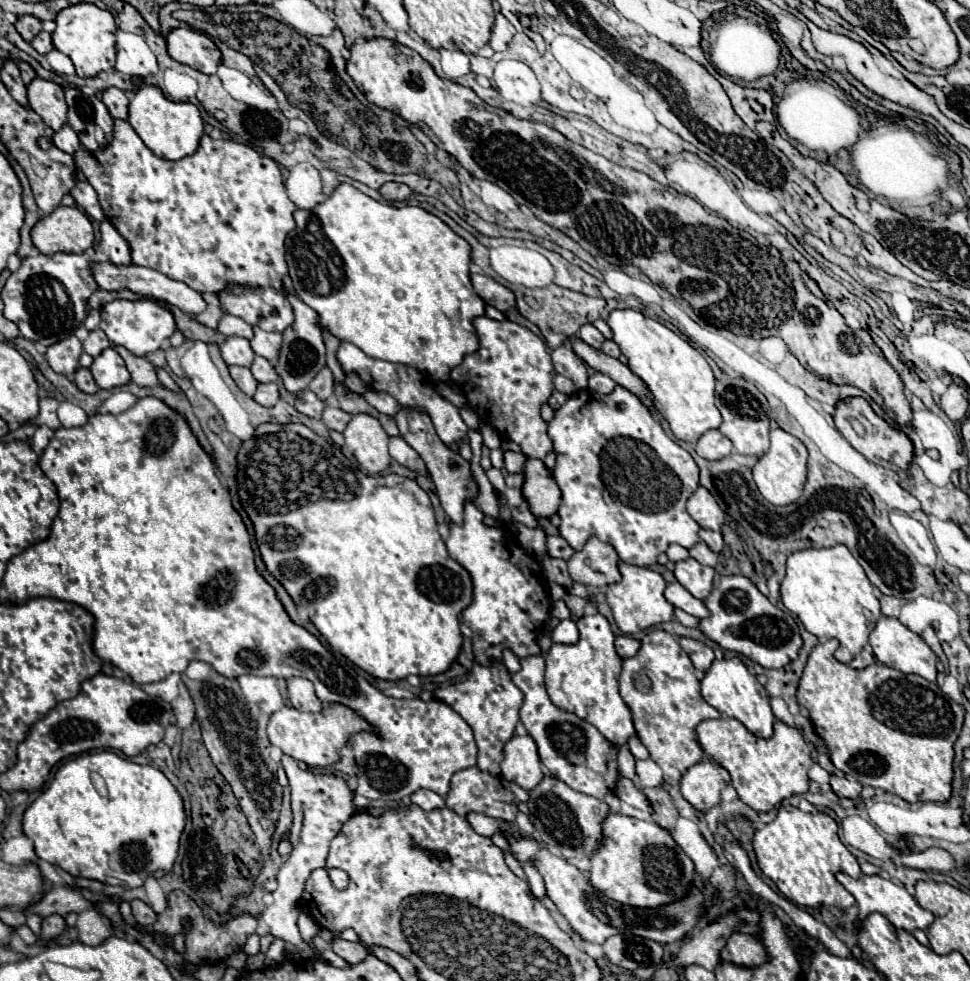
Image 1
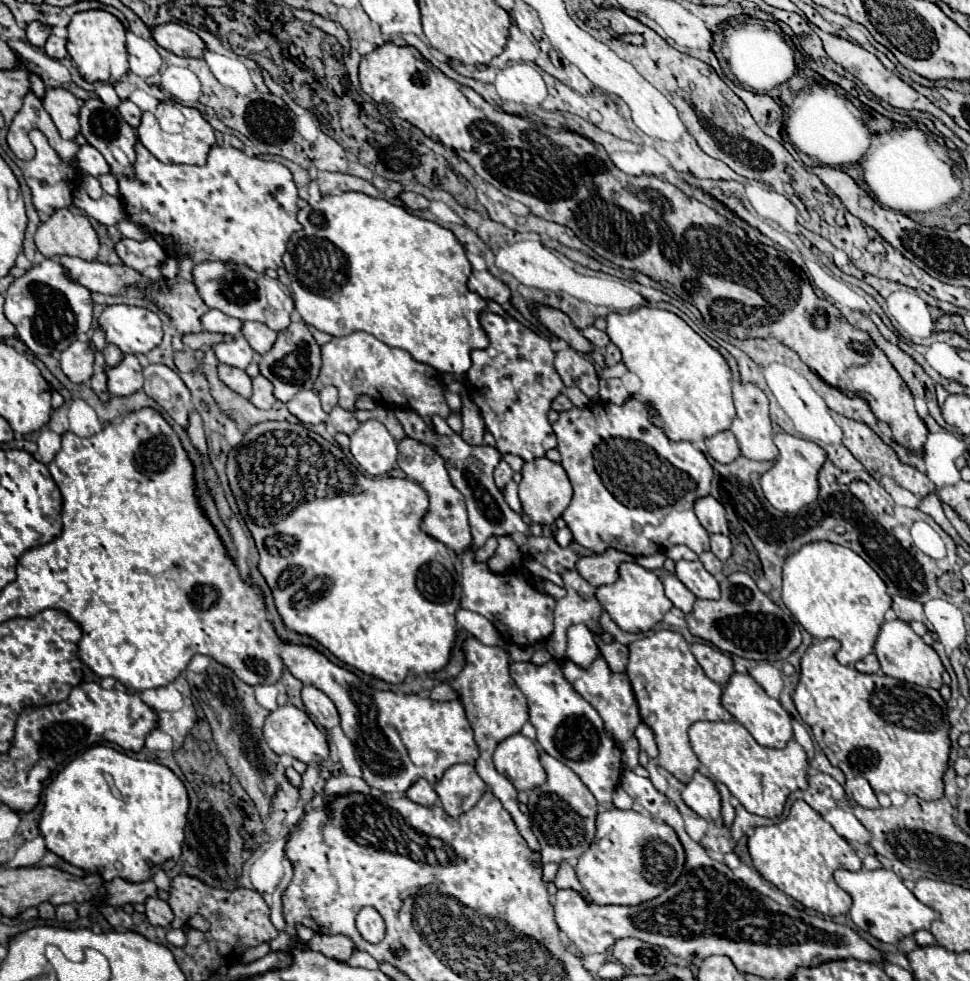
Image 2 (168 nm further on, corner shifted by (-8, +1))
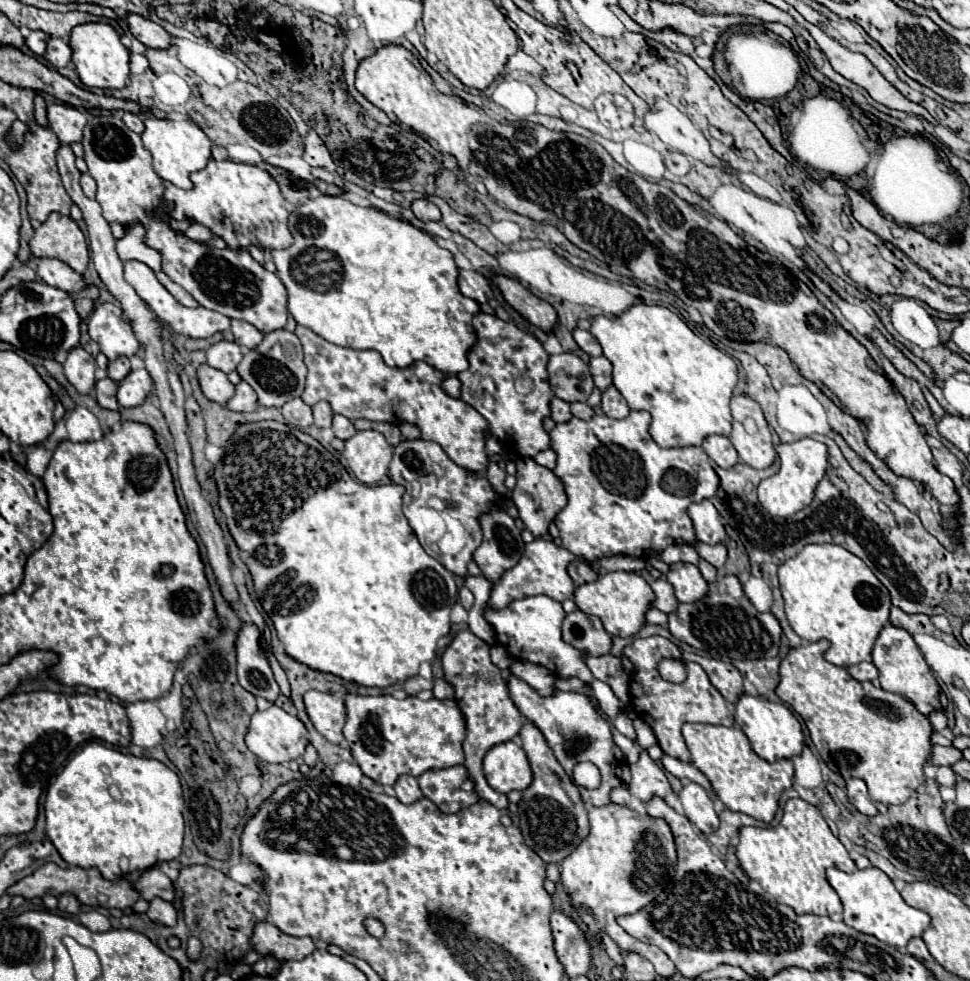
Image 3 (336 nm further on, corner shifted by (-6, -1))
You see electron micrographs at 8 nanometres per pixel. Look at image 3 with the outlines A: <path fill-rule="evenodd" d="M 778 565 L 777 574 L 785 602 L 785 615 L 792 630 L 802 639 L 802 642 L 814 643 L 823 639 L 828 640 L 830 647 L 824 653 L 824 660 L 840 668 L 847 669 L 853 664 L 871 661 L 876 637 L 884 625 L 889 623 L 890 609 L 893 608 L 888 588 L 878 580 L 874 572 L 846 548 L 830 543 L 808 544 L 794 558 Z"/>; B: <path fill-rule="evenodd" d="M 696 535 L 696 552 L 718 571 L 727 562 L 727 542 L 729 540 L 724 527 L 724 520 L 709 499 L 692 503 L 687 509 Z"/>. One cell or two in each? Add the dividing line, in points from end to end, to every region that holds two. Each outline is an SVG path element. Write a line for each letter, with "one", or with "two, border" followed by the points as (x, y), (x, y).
A: one
B: two, border (697, 543), (712, 544), (723, 542), (725, 544)

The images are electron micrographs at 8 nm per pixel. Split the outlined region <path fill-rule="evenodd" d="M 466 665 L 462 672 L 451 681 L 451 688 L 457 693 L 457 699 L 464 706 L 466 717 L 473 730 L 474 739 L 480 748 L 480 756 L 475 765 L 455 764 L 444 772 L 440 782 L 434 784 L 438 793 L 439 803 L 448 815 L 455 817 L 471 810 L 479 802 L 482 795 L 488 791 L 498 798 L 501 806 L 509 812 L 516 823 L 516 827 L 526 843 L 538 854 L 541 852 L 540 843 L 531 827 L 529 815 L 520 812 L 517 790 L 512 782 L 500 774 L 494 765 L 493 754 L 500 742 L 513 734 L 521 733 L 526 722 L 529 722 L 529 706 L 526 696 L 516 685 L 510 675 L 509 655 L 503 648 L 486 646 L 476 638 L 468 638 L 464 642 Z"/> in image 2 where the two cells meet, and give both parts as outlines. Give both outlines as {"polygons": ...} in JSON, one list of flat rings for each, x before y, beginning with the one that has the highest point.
{"polygons":[[[471,637,464,642,464,650,466,665,450,685,457,693,457,699,460,699,460,703,464,706,474,739,480,748,480,756,475,762,476,772,488,784,492,794,500,800,501,806,504,806,504,809,512,816,530,850,538,854,541,852,541,847,532,830,531,819,529,815,520,812,516,788,504,774,496,770,493,759,498,744,513,734,521,733,524,724,529,722,529,706,526,696,522,694,520,687,510,675,511,659,505,649,486,646,480,640]],[[455,764,434,784,439,803,448,815,455,817,471,810,484,793,491,791,480,778,475,765]]]}

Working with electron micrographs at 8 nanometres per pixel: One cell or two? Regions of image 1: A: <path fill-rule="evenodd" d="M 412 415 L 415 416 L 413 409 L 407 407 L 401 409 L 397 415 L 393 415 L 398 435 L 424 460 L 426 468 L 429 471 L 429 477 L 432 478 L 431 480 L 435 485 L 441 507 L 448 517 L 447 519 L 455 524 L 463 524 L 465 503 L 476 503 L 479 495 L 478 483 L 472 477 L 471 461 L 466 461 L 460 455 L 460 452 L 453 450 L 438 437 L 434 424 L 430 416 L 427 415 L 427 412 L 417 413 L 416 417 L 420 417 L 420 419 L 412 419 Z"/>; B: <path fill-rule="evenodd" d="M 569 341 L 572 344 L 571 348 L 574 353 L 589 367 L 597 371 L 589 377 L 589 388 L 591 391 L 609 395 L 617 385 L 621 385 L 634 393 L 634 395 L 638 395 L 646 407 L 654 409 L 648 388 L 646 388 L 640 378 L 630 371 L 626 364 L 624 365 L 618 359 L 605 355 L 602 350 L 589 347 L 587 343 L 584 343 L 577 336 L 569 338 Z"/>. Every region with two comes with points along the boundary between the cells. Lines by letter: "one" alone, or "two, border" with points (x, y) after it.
A: one
B: two, border (597, 372), (607, 374), (617, 384)

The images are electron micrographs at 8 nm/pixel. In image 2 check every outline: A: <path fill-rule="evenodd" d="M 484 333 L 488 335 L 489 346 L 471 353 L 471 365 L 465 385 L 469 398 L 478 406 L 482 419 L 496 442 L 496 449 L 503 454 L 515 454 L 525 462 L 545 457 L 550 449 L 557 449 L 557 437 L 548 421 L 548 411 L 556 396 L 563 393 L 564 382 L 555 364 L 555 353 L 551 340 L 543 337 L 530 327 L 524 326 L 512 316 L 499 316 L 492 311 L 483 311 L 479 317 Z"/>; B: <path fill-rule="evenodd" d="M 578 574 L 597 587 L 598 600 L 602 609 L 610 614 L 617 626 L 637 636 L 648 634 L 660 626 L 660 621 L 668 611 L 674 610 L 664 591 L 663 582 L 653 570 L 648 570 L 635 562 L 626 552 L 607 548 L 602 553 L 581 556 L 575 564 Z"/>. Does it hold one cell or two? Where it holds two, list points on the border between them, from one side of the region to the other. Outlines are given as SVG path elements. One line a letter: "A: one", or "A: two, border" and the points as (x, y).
A: one
B: two, border (634, 561), (624, 561), (619, 566), (619, 577), (616, 581), (597, 587)

